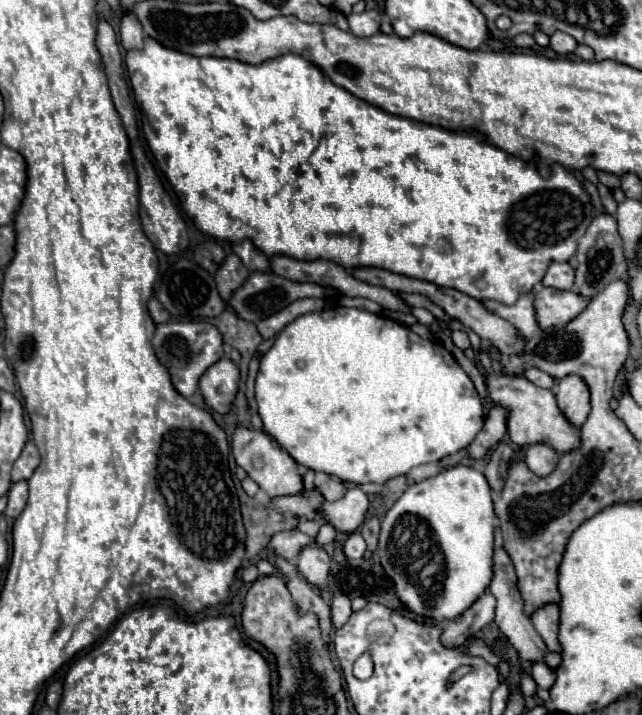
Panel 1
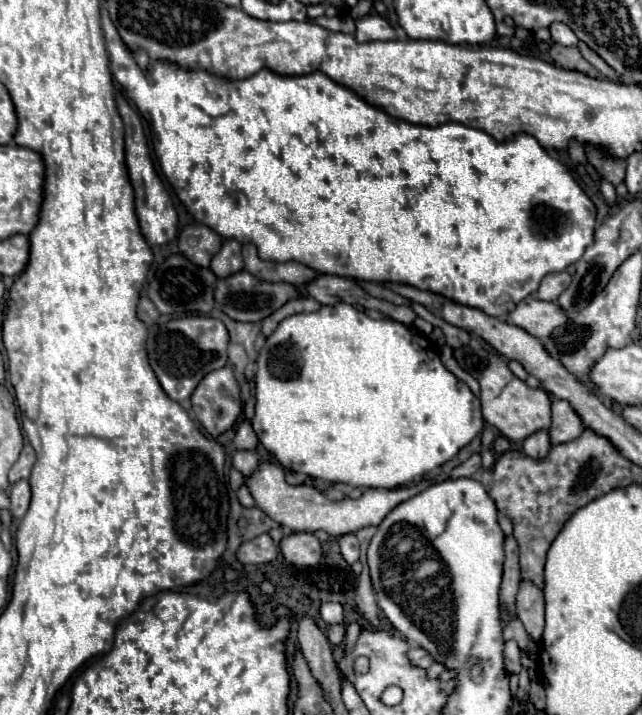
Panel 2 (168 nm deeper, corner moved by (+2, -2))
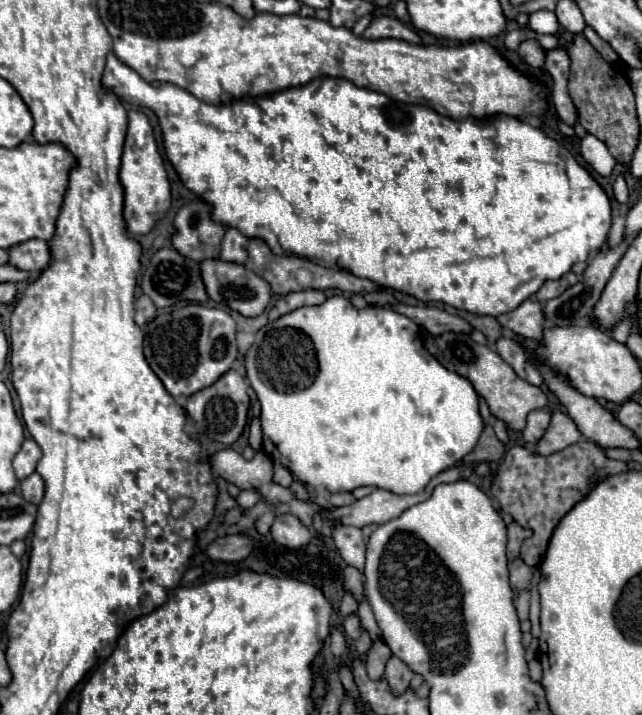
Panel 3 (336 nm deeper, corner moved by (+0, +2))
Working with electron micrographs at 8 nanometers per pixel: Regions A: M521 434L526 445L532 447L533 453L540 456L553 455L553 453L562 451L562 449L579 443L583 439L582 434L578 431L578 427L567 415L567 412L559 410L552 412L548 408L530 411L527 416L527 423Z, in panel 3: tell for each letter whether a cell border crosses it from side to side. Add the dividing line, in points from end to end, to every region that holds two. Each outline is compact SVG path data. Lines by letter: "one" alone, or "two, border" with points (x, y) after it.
A: two, border (551, 411), (548, 426), (532, 447)

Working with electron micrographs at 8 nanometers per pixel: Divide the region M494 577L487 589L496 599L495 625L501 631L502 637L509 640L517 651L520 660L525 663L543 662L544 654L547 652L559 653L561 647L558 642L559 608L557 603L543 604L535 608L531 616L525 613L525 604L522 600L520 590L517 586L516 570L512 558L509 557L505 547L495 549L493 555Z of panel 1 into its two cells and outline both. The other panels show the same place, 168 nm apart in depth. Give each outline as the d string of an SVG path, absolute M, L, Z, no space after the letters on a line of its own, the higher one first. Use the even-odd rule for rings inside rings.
M503 546L494 551L493 571L494 577L487 592L493 595L497 602L495 625L501 631L502 637L509 640L509 643L513 645L522 662L525 663L524 659L527 661L526 664L538 661L543 662L544 654L547 653L547 647L540 635L535 631L534 624L531 623L531 616L525 613L525 604L517 586L516 570L512 558L509 557Z
M557 603L543 604L531 612L531 623L535 631L543 639L547 652L559 653L561 647L558 642L559 608Z

